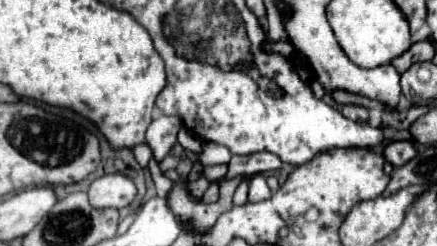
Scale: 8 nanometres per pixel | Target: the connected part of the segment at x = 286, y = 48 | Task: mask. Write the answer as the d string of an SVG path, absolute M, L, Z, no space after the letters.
M268 40L268 42L264 44L264 48L270 50L270 52L280 52L280 54L284 54L286 58L290 58L290 56L294 54L294 46L292 46L290 42L272 42L272 40Z

